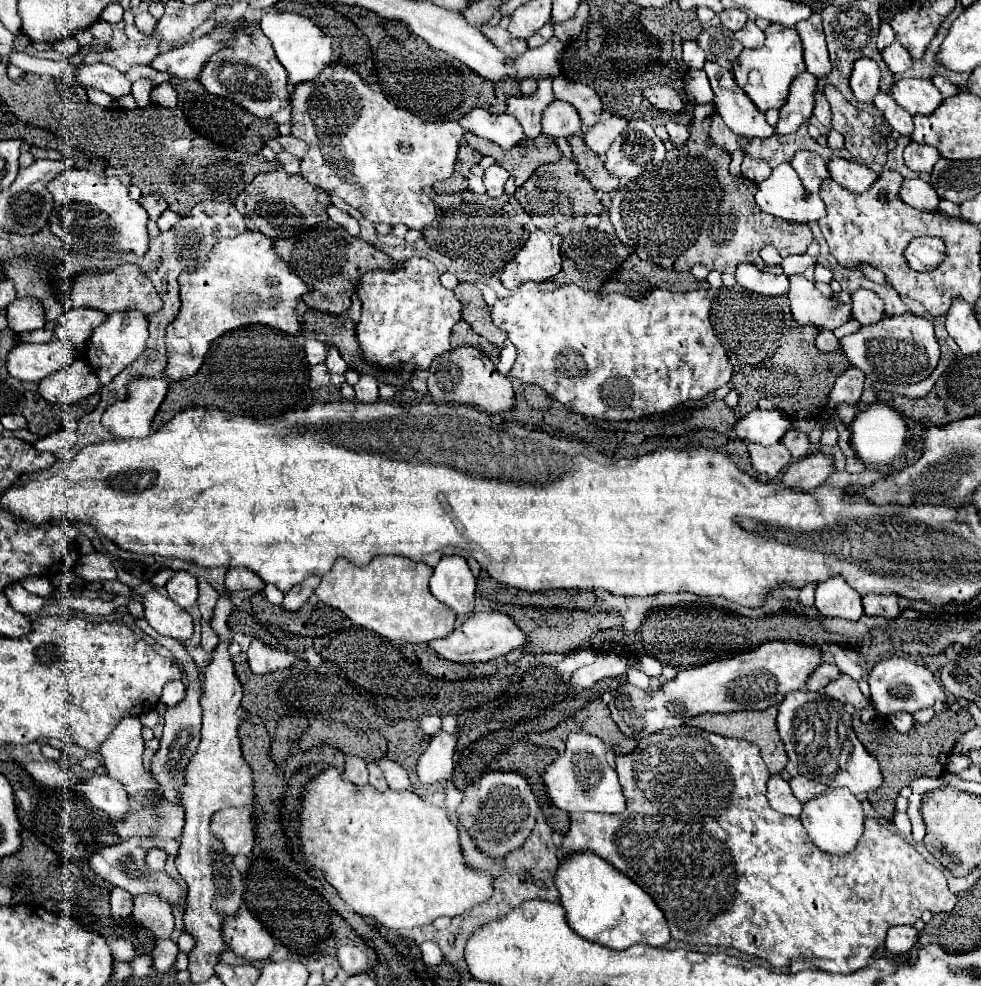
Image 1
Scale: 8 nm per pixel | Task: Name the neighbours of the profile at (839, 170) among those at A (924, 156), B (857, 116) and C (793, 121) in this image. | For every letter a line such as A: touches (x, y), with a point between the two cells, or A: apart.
A: apart
B: touches (860, 161)
C: apart

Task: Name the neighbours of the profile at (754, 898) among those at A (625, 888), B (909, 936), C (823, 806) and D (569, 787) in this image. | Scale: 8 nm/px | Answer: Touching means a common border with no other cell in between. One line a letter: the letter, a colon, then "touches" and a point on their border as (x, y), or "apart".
A: touches (631, 880)
B: touches (892, 926)
C: touches (819, 847)
D: touches (623, 796)

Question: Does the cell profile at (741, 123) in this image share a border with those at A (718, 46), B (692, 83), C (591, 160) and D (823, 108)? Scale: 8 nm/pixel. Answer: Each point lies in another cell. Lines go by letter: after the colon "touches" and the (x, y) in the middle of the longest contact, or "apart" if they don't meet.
A: touches (718, 64)
B: touches (709, 84)
C: apart
D: apart

